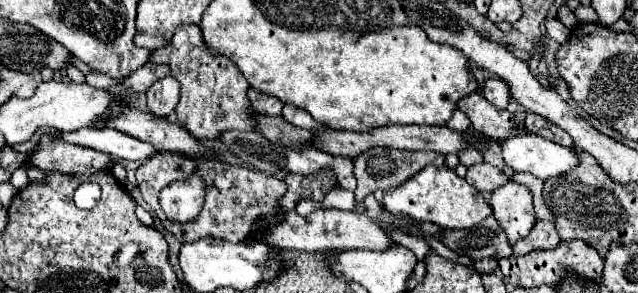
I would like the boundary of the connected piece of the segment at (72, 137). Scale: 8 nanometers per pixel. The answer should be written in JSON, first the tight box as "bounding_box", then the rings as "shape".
{"bounding_box":[61,127,159,159],"shape":[[[83,127],[71,133],[61,133],[61,139],[67,143],[91,147],[97,151],[107,153],[111,159],[149,159],[159,153],[149,143],[143,143],[139,139],[127,137],[125,133],[119,133],[115,129],[95,129],[95,127]]]}

